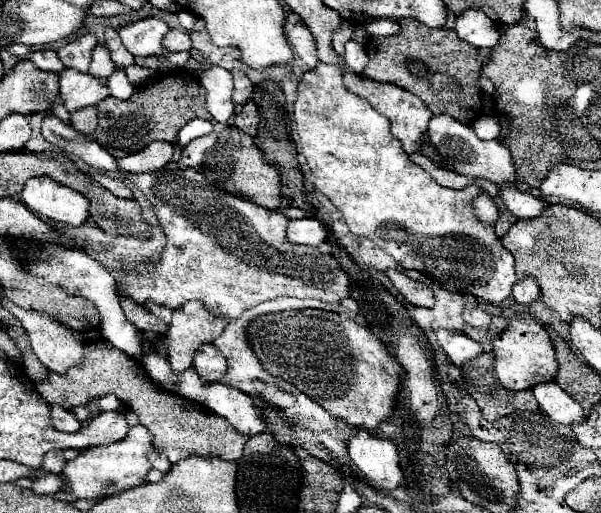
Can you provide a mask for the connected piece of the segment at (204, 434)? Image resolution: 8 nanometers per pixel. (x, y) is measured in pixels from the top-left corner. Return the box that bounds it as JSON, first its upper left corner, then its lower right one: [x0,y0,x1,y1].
[34,341,248,463]

